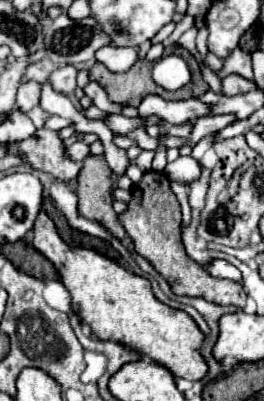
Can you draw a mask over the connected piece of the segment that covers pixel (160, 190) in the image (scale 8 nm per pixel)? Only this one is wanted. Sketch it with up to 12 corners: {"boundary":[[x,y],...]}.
{"boundary":[[163,171],[131,187],[119,221],[177,295],[245,307],[231,279],[187,255]]}

